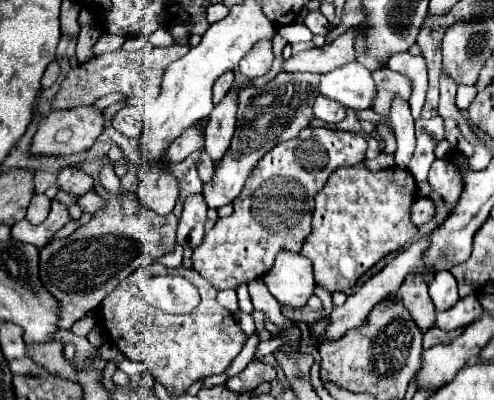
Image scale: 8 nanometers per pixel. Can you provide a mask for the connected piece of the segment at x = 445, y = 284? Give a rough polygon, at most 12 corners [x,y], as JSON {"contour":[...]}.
{"contour":[[449,272],[429,280],[437,312],[459,300],[455,278]]}

